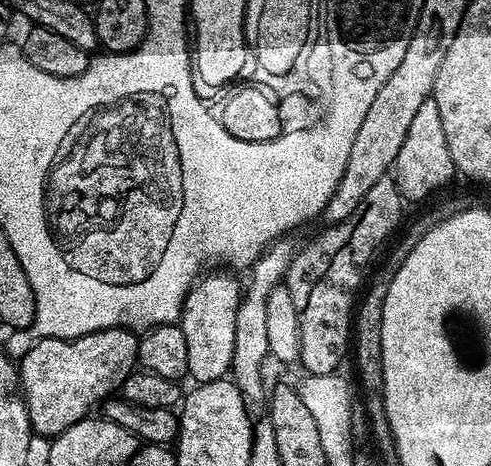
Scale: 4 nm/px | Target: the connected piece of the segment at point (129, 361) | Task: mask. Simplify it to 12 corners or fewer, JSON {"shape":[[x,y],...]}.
{"shape":[[138,336],[41,340],[19,361],[37,437],[55,438],[137,367]]}

